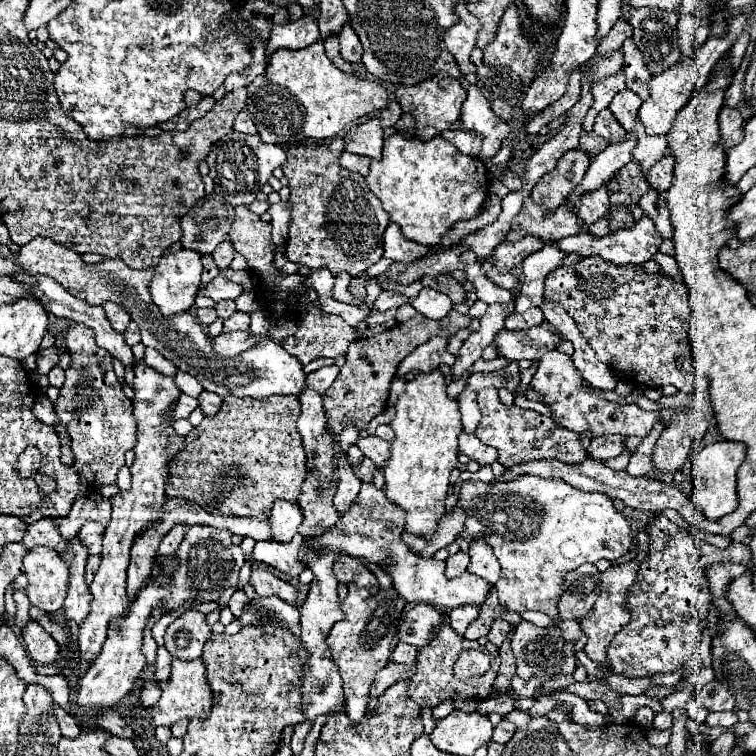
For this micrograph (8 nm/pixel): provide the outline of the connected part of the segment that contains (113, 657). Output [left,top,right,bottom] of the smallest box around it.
[78,526,246,712]

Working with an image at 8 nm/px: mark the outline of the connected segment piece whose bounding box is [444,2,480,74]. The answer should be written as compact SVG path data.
M462 2L458 6L454 6L454 10L456 10L460 20L446 32L444 46L454 56L454 60L458 62L460 72L468 74L468 72L476 70L476 66L470 60L470 52L476 46L480 22L466 10L466 4L462 4Z

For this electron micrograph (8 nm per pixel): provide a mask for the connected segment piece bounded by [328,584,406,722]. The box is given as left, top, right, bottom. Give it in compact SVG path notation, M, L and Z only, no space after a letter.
M348 584L348 596L342 600L340 608L344 618L334 624L328 646L332 648L332 658L338 664L338 672L344 682L344 698L346 698L347 716L354 722L361 722L368 704L368 690L374 682L378 670L382 670L390 660L390 648L396 636L396 626L400 622L406 600L394 590L380 590L378 594L368 594Z

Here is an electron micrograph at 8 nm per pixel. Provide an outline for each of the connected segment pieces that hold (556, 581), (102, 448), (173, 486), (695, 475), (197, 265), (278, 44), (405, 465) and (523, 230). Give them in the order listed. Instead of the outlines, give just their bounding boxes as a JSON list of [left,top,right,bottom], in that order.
[[458,476,634,616],[56,324,136,486],[166,394,306,520],[690,442,746,520],[150,248,202,316],[266,15,320,56],[384,368,462,538],[506,198,580,242]]

